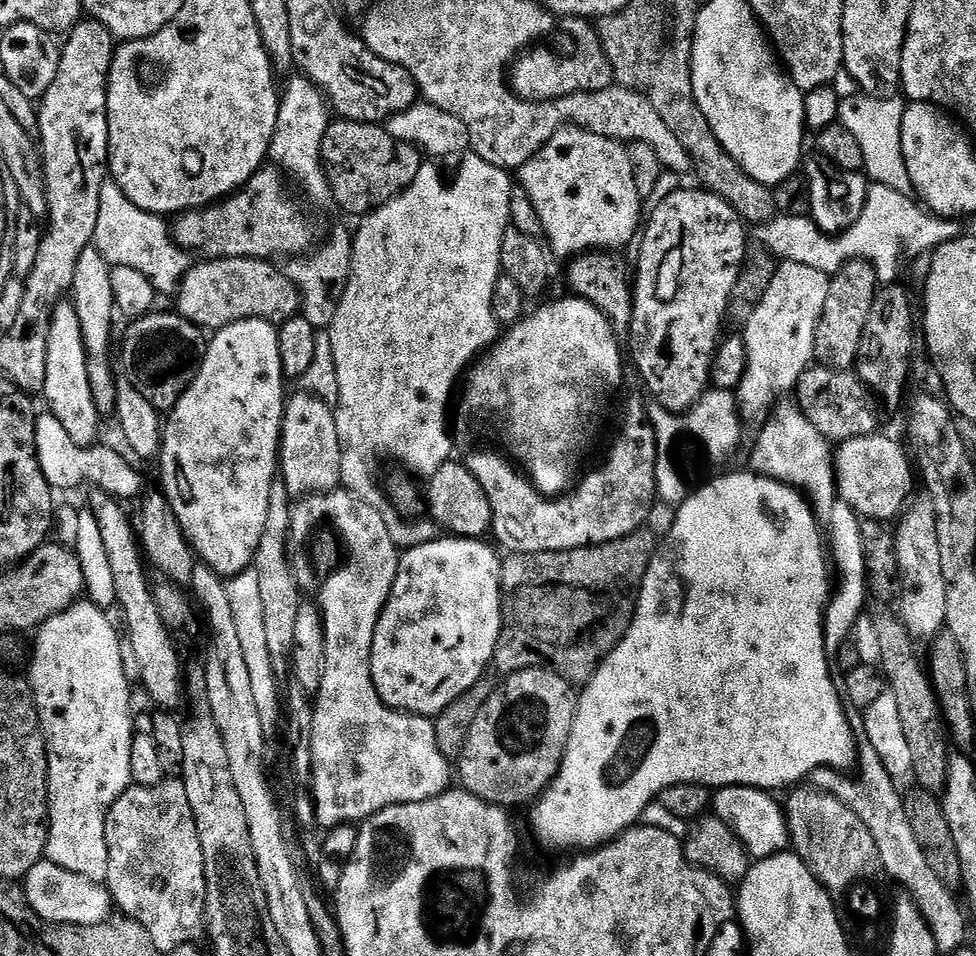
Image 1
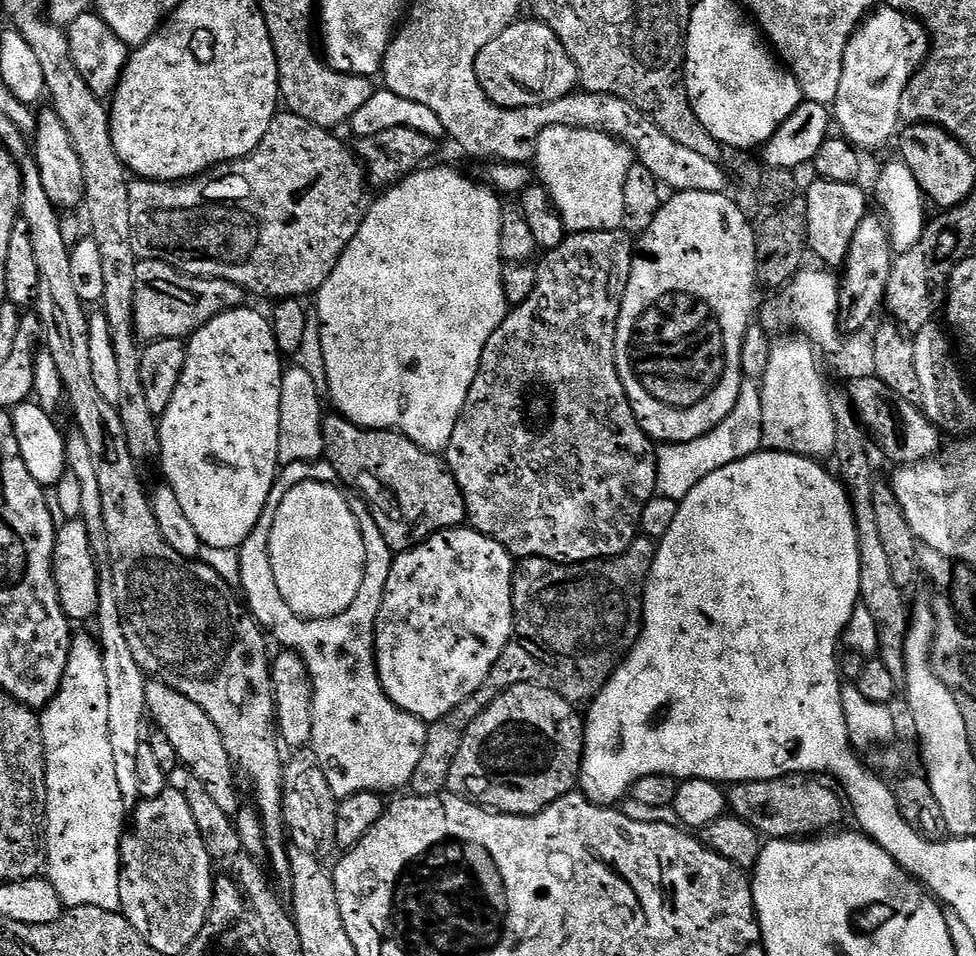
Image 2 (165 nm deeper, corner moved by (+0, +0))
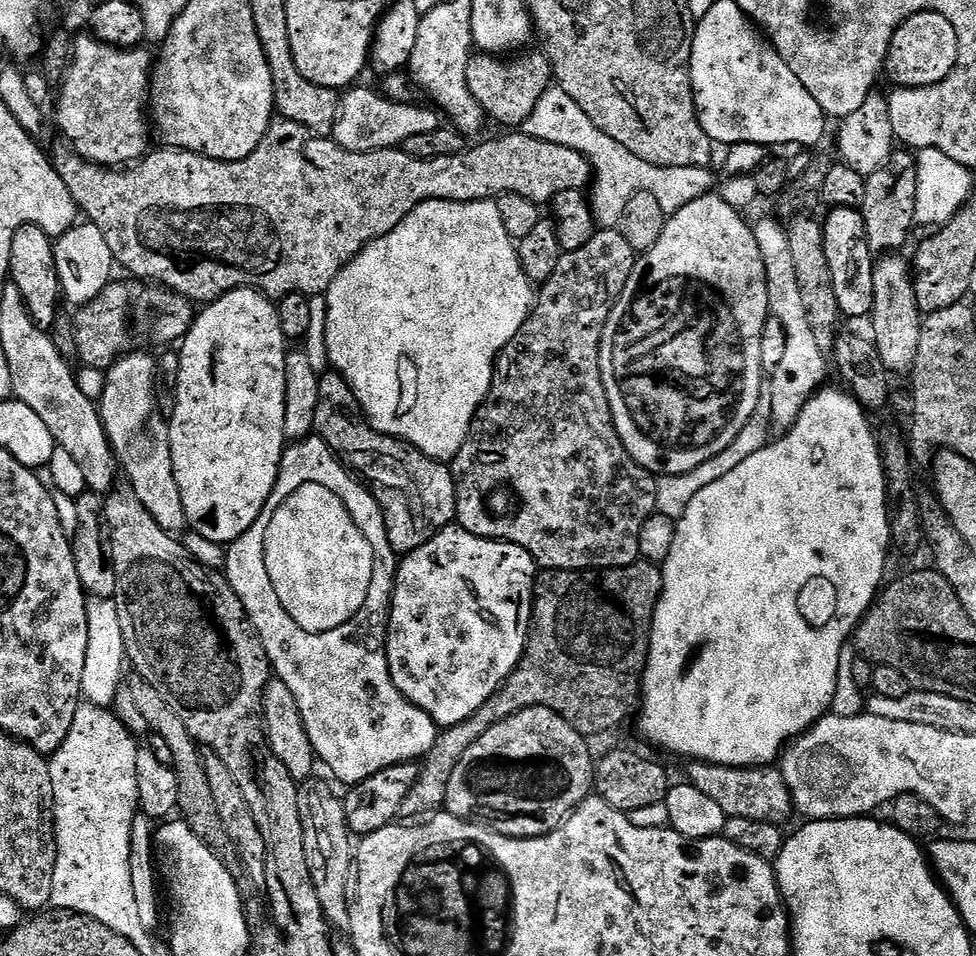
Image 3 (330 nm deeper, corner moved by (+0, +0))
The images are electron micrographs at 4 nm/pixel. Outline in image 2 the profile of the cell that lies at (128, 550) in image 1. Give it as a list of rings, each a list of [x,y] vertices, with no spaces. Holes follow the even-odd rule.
[[[155,678],[149,679],[146,686],[146,706],[151,723],[153,720],[160,727],[157,729],[170,742],[170,746],[174,746],[177,761],[181,765],[188,764],[189,770],[196,775],[195,779],[212,793],[213,798],[222,806],[228,806],[236,796],[236,780],[232,777],[234,761],[226,750],[218,726],[210,722],[210,714],[206,714],[206,710],[202,710],[198,702],[192,702],[163,680]]]

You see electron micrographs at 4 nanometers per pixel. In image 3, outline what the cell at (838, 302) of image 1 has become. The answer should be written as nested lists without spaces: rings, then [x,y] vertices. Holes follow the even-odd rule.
[[[896,150],[887,164],[867,177],[868,189],[862,205],[868,245],[873,254],[896,254],[916,224],[916,157],[911,151]]]

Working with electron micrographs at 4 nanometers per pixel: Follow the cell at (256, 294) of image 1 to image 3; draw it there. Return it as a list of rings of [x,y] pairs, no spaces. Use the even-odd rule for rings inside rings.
[[[128,278],[128,281],[117,279],[106,285],[93,301],[81,307],[75,314],[77,316],[76,320],[74,319],[74,335],[76,353],[78,360],[81,360],[79,363],[85,368],[107,370],[121,356],[133,351],[132,332],[128,329],[131,320],[138,327],[145,328],[152,335],[154,343],[172,346],[183,341],[185,334],[192,328],[194,304],[177,292],[168,291],[167,288],[149,286],[147,283]]]

